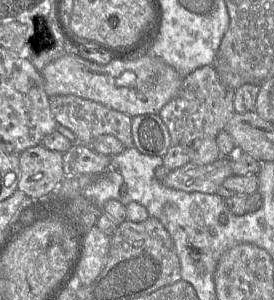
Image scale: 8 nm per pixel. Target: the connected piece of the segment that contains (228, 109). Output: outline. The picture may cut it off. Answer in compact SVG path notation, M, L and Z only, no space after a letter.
M213 65L200 67L183 77L177 95L165 104L159 115L170 134L172 145L191 145L202 138L216 138L235 113L235 90L226 86Z

